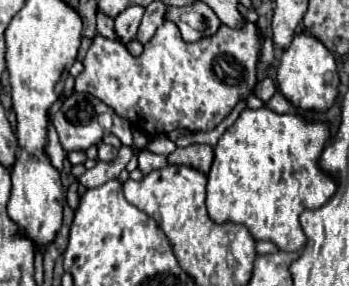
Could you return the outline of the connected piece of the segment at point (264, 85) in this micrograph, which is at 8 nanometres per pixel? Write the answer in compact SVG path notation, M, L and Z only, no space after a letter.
M263 79L263 81L259 81L257 83L257 87L255 87L255 95L259 97L259 99L263 99L263 101L269 101L273 95L275 95L275 83L273 83L273 79Z

